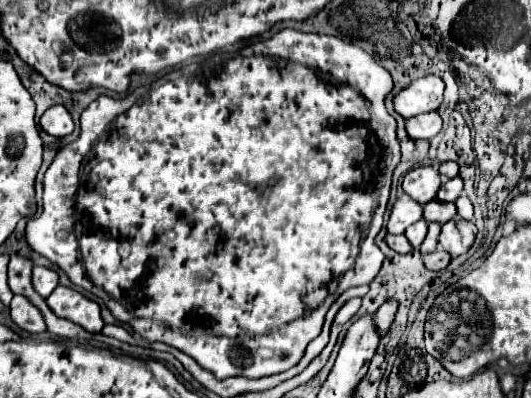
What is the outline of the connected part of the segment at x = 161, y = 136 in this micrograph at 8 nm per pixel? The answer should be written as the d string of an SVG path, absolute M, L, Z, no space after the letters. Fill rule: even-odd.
M284 28L268 40L248 44L246 48L238 50L238 54L222 52L222 54L212 54L208 58L204 58L204 56L196 58L194 62L180 68L178 78L156 80L150 86L137 88L124 98L110 98L110 96L102 94L82 112L80 136L74 142L62 146L56 154L54 162L46 170L42 214L38 218L28 220L26 242L30 244L30 248L34 252L38 252L40 256L48 258L52 264L62 268L66 272L66 276L72 280L72 284L88 288L88 290L100 288L110 298L120 302L136 318L152 320L152 324L160 322L160 326L164 326L162 342L192 356L202 368L210 370L216 378L230 378L230 376L262 378L262 376L280 374L300 362L306 346L320 334L326 310L332 306L332 302L338 298L338 294L342 294L344 290L348 290L352 286L370 284L382 266L384 254L374 244L374 238L382 228L390 197L392 176L401 161L400 145L396 140L396 120L386 112L386 106L384 106L384 100L390 94L392 86L394 84L392 84L390 72L384 70L360 46L342 42L336 36L306 34L306 32ZM320 70L330 72L340 84L350 84L350 86L338 86L338 82L334 82L334 78L330 78L330 74L322 74ZM366 100L372 104L372 118L378 120L385 128L385 139L388 138L388 146L370 128L370 106ZM362 224L370 224L364 234L366 238L362 238L362 230L360 230Z

